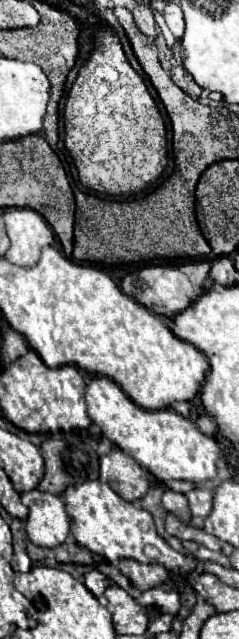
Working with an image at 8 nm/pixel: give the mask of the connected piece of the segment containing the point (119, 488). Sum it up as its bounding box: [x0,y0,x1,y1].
[100,448,150,502]

